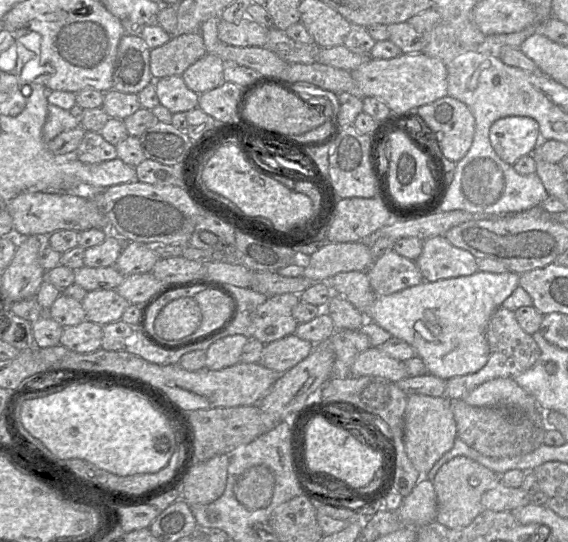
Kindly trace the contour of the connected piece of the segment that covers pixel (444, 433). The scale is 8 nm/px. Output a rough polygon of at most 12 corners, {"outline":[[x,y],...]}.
{"outline":[[411,395],[408,458],[426,477],[452,449],[457,426],[446,397]]}

